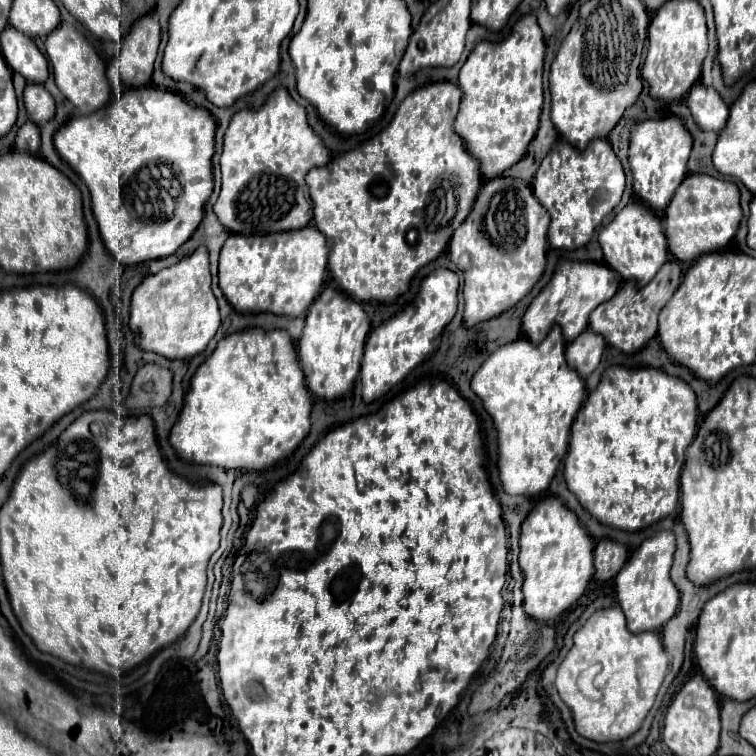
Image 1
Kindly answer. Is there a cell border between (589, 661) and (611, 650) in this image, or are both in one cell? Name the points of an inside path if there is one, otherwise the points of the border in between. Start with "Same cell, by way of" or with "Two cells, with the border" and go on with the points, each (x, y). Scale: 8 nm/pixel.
Same cell, by way of (600, 655)

